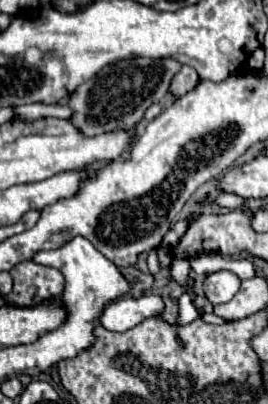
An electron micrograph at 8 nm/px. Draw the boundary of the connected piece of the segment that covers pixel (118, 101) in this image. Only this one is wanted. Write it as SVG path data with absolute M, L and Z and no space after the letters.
M134 59L112 65L110 71L104 67L70 95L68 107L72 109L72 117L68 121L84 137L96 137L116 129L128 131L140 123L152 103L158 103L168 93L170 81L180 67L176 59Z

